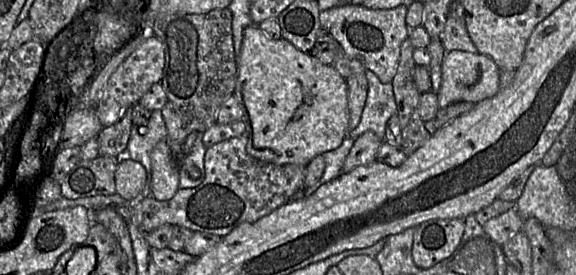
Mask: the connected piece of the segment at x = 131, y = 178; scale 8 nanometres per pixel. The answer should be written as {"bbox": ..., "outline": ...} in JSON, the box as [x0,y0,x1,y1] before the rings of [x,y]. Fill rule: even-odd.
{"bbox":[115,160,147,201],"outline":[[[122,160],[115,171],[116,193],[127,201],[137,201],[147,180],[144,166],[134,160]]]}

